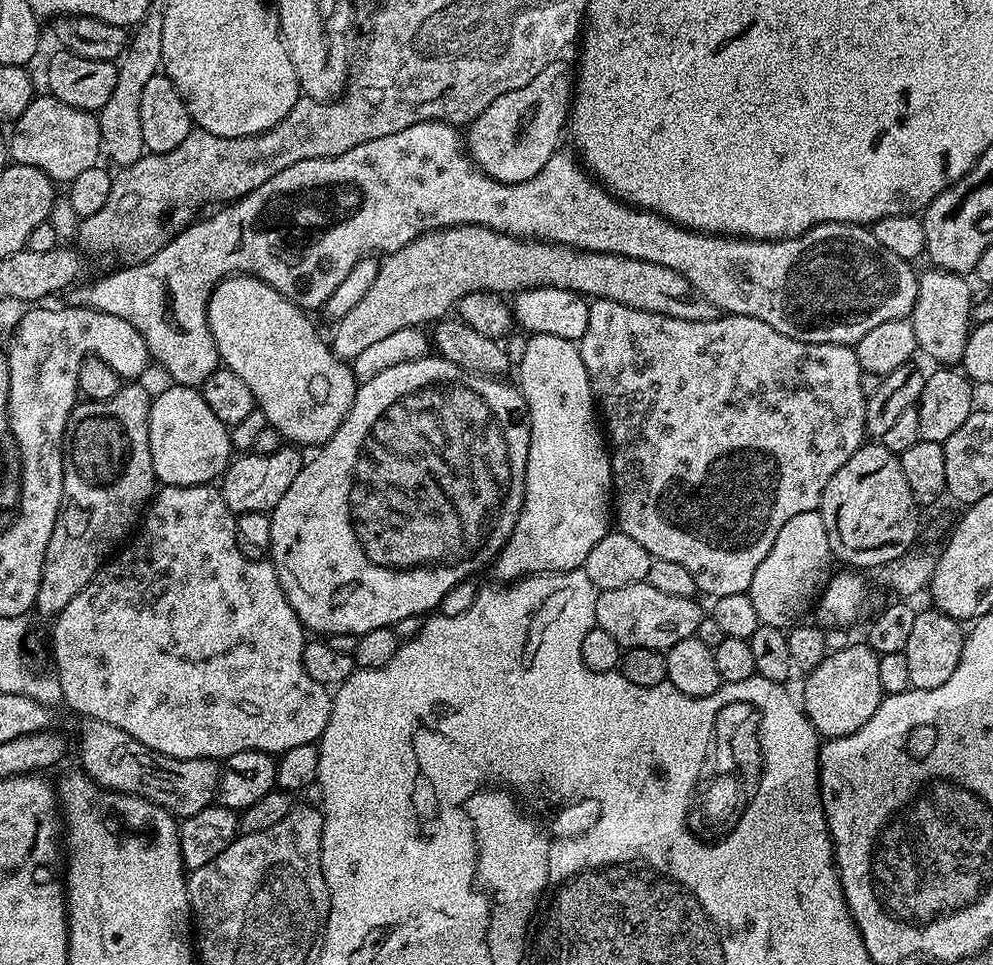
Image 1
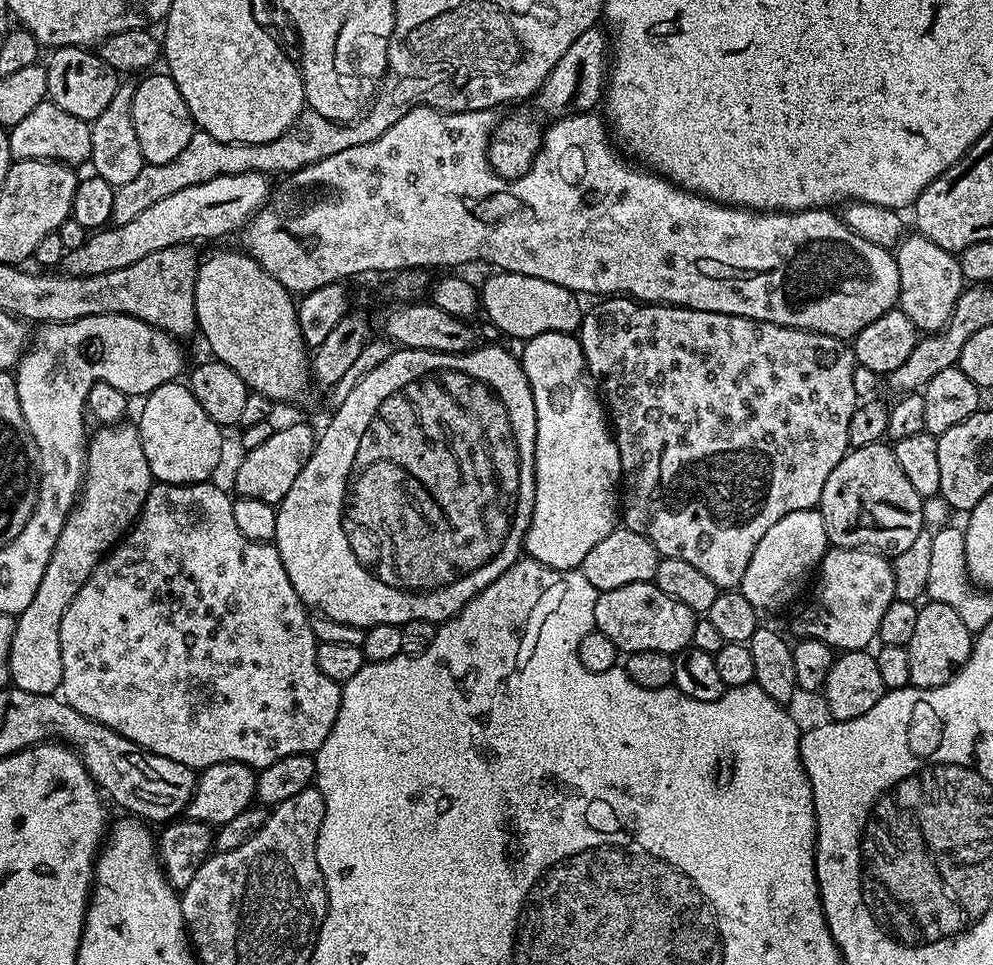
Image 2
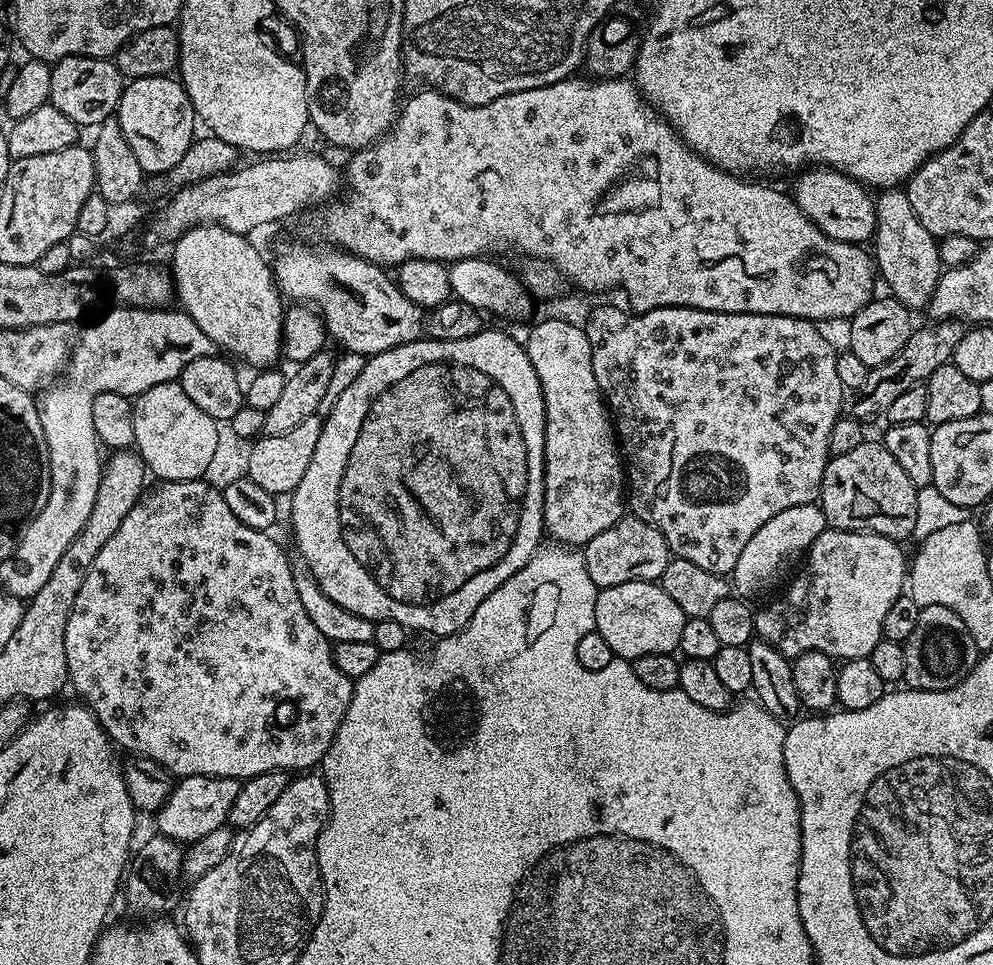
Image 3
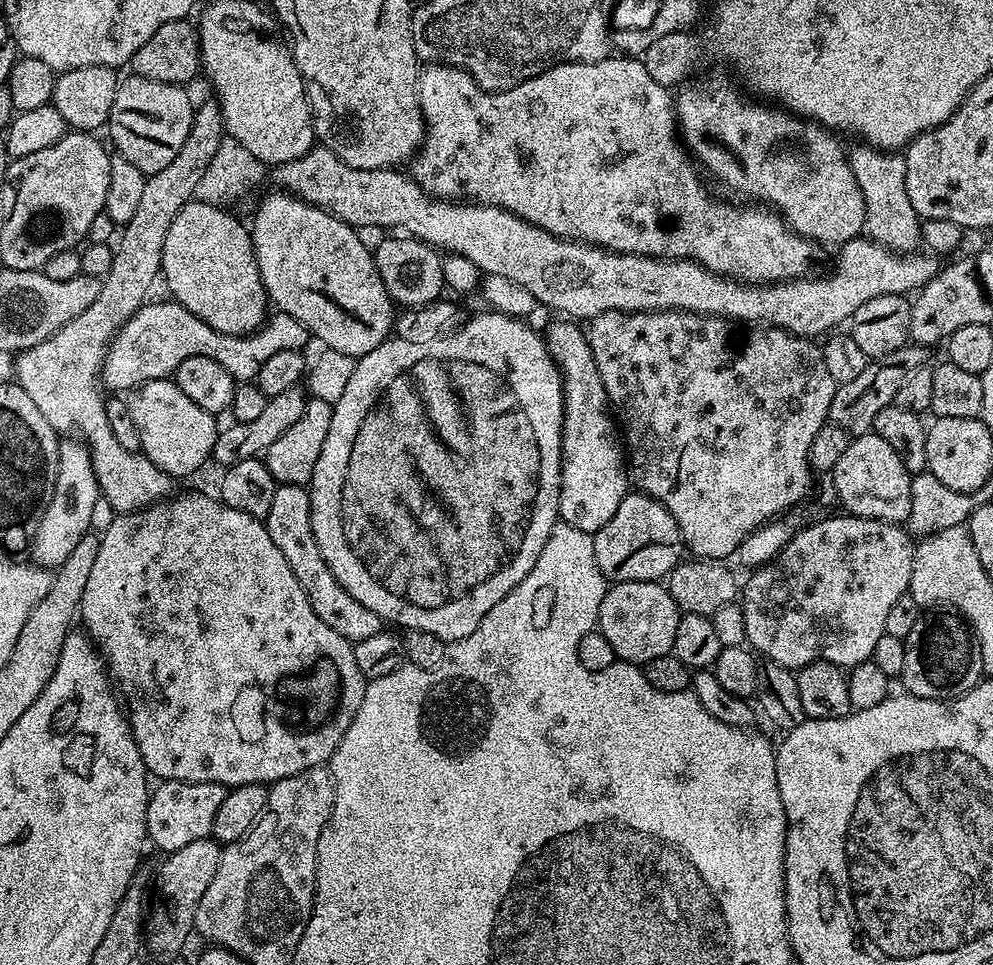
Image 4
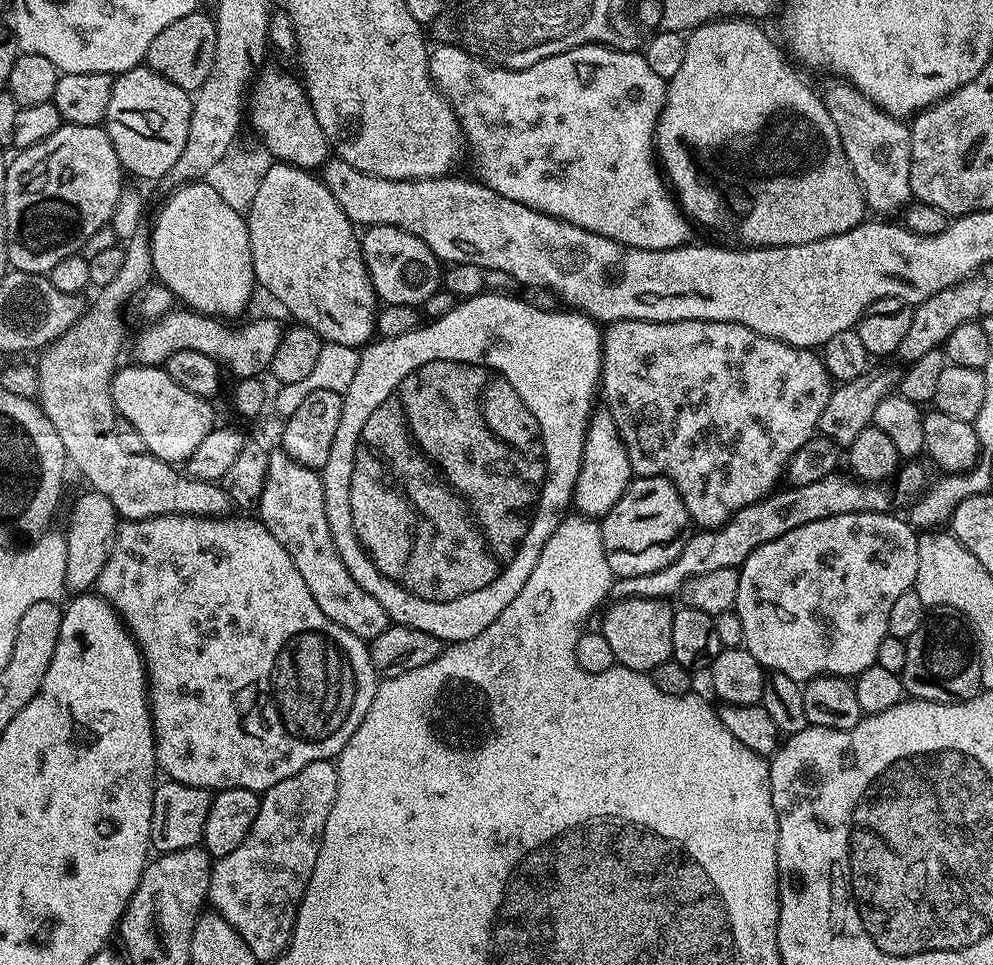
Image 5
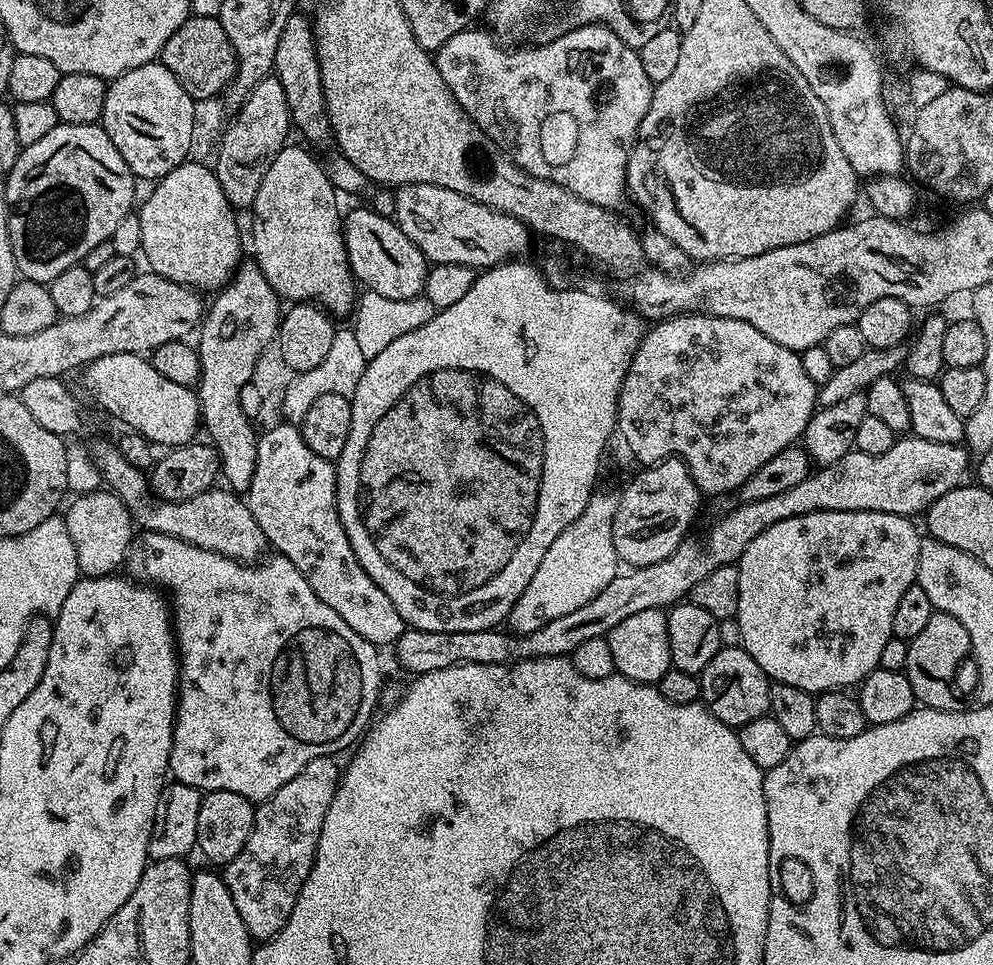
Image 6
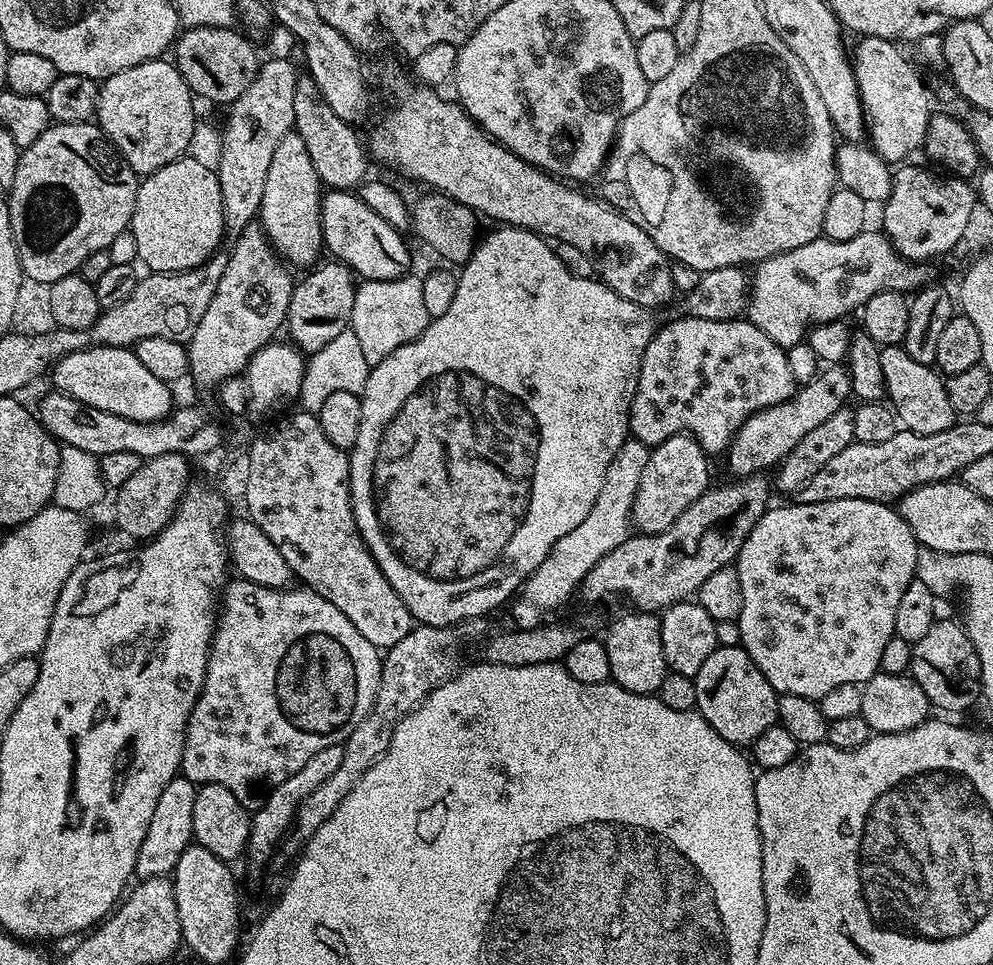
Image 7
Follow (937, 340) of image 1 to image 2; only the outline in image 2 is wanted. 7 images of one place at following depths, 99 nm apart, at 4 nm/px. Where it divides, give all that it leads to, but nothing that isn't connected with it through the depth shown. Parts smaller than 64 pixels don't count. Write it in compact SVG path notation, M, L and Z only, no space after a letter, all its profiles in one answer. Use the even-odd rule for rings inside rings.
M919 234L905 235L896 245L894 255L900 283L900 311L906 314L906 318L910 318L910 322L914 322L914 326L921 333L940 331L946 326L966 287L959 259L953 253L942 250L942 246L930 242L930 238Z

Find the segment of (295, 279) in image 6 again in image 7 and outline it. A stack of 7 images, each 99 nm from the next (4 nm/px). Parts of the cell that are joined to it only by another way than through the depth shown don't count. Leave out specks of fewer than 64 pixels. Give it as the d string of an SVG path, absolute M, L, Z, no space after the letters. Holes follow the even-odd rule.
M290 131L274 149L258 213L259 227L263 228L265 236L272 243L272 249L289 265L297 264L307 269L321 259L320 252L324 248L320 221L321 199L322 183L310 162L309 151L298 133Z

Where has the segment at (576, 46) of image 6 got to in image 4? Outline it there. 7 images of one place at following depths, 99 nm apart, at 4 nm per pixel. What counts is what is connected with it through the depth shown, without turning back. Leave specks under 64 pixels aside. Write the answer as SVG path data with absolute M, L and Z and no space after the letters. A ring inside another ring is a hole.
M620 54L594 62L559 64L510 90L501 92L487 92L485 88L478 86L478 82L474 82L474 78L470 78L470 74L466 74L466 70L449 64L428 62L423 65L420 73L420 109L424 111L426 135L423 144L410 161L411 167L416 167L411 169L410 175L431 196L467 198L478 204L493 204L505 208L507 212L513 212L515 216L522 217L526 222L550 234L583 240L585 244L607 248L610 252L658 256L665 260L692 260L711 272L727 276L730 280L743 280L746 284L780 284L783 280L803 280L811 277L817 271L815 268L820 260L821 245L807 236L799 236L793 232L779 212L767 206L739 208L736 204L727 204L724 200L711 200L708 197L708 192L700 181L701 169L694 163L693 157L678 135L674 96L668 92L671 91L665 85L650 78L650 70L643 59L625 58Z

